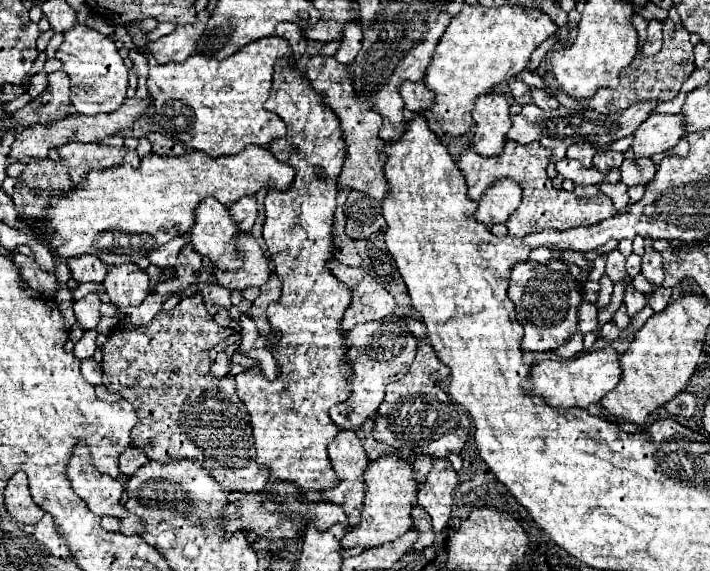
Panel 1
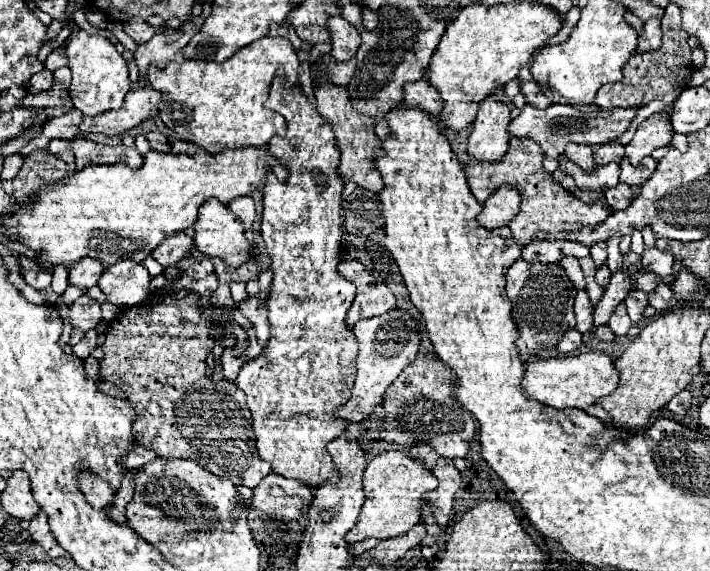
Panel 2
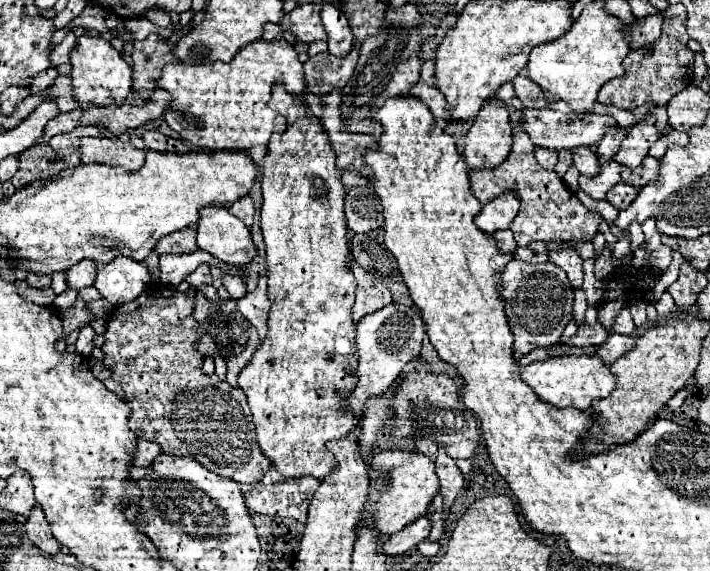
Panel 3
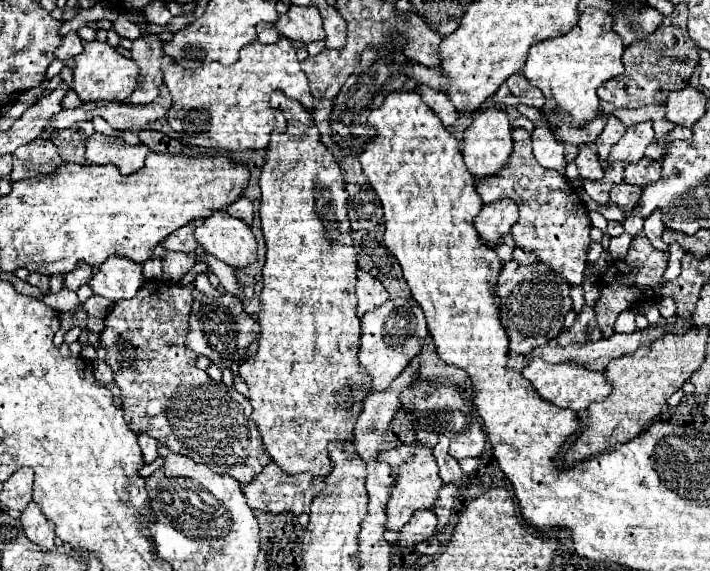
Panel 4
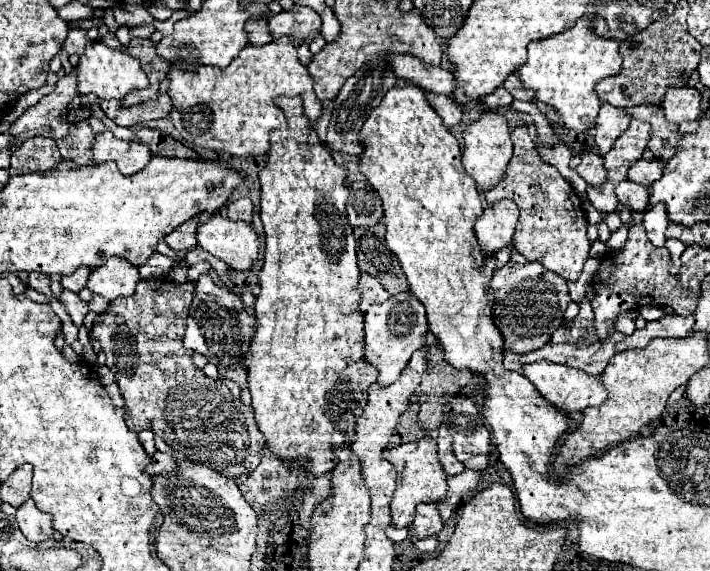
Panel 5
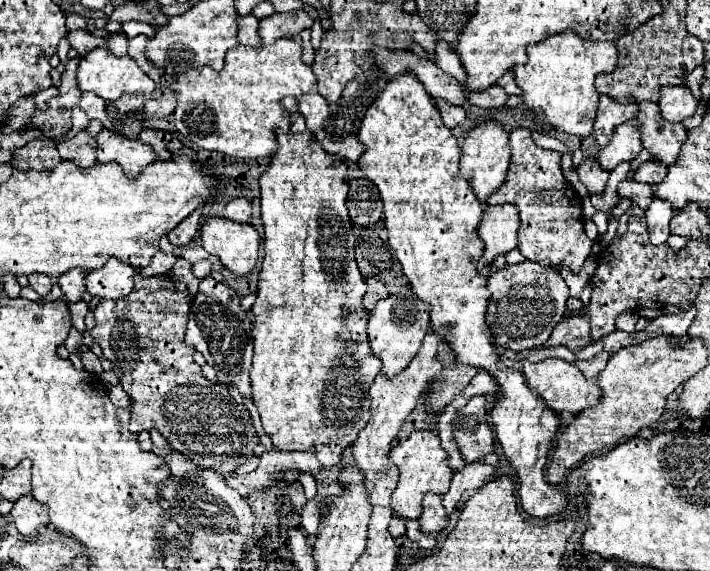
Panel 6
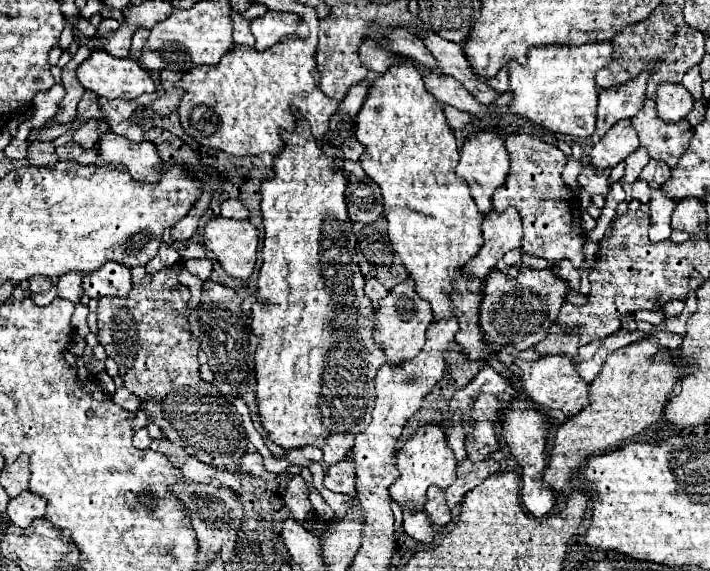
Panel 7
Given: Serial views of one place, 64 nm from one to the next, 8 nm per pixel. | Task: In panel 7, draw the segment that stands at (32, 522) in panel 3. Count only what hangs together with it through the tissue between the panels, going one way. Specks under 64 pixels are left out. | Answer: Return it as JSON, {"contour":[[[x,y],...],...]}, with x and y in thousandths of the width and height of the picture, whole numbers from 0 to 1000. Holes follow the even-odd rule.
{"contour":[[[42,858],[25,865],[23,872],[14,876],[11,883],[11,904],[25,925],[39,925],[48,911],[65,907],[65,879],[62,872],[45,865]]]}

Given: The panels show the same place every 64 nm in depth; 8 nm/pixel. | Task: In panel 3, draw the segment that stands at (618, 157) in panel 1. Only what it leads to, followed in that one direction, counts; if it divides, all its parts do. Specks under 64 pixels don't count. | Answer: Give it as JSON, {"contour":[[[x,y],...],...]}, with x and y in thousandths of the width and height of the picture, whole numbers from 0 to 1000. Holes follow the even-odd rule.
{"contour":[[[859,224],[859,228],[854,231],[854,238],[842,249],[842,259],[839,259],[842,284],[845,284],[845,287],[859,284],[862,273],[873,263],[876,245],[879,245],[879,228],[876,228],[876,224]]]}

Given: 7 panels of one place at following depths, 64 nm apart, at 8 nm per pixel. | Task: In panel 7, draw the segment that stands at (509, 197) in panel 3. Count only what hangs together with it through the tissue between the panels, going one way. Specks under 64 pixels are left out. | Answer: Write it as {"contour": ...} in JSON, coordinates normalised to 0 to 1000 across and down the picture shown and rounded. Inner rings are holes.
{"contour":[[[713,364],[710,371],[690,368],[679,389],[682,431],[673,441],[670,455],[662,455],[651,476],[682,490],[696,469],[699,459],[724,434],[732,434],[735,420],[735,389],[727,364]]]}

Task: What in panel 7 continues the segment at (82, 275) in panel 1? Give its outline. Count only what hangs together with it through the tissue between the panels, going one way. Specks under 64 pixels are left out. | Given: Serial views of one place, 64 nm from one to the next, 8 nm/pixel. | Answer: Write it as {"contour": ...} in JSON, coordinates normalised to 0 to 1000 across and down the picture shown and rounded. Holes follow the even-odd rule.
{"contour":[[[96,476],[90,483],[82,487],[79,494],[79,504],[82,504],[82,518],[90,522],[90,525],[99,525],[99,529],[113,529],[118,508],[115,508],[115,480],[113,476]]]}

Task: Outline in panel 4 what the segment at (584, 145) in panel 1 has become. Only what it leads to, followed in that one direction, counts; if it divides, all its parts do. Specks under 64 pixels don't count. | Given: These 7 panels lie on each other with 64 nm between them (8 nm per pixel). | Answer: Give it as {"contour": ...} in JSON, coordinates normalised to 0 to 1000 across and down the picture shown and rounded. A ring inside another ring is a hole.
{"contour":[[[817,259],[808,284],[814,291],[817,308],[825,312],[825,315],[845,315],[848,305],[851,305],[848,284],[842,280],[842,273],[839,273],[839,266],[834,259]]]}

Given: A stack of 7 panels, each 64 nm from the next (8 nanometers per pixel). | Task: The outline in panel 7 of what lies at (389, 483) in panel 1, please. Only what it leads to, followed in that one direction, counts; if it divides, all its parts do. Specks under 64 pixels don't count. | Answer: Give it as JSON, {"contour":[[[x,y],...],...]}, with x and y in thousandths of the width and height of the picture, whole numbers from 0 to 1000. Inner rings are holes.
{"contour":[[[611,743],[592,746],[583,757],[583,764],[558,795],[558,816],[563,823],[563,837],[552,848],[549,869],[563,890],[575,890],[575,893],[583,893],[583,897],[592,897],[597,890],[603,851],[617,851],[617,855],[628,858],[642,841],[639,792],[628,781],[625,750],[611,746]]]}

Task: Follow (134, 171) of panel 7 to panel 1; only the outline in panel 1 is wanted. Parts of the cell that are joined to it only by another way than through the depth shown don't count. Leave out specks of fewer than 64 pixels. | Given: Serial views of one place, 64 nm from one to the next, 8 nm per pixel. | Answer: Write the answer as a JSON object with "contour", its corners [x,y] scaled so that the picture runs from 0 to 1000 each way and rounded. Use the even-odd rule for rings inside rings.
{"contour":[[[90,252],[82,259],[82,270],[87,277],[87,287],[96,294],[101,326],[107,329],[118,322],[118,308],[124,308],[127,298],[152,298],[172,287],[192,294],[197,287],[192,263],[183,263],[177,256],[158,259],[144,252]]]}

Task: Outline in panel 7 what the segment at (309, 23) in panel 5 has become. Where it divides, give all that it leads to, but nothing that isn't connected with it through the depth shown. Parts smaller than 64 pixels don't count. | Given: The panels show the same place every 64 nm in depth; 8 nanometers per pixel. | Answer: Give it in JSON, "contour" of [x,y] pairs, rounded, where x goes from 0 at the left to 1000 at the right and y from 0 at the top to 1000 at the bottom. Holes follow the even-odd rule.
{"contour":[[[377,18],[369,32],[355,35],[355,60],[361,67],[361,88],[375,88],[389,74],[414,63],[417,46],[425,39],[420,25],[397,25]]]}

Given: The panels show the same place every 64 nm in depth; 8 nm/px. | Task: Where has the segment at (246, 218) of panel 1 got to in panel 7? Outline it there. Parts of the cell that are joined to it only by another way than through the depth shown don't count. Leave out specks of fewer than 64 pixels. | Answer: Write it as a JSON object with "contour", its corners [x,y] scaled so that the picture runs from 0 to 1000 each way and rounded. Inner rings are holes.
{"contour":[[[318,350],[313,357],[313,382],[324,382],[324,385],[346,385],[349,382],[349,364],[344,361],[341,350]]]}

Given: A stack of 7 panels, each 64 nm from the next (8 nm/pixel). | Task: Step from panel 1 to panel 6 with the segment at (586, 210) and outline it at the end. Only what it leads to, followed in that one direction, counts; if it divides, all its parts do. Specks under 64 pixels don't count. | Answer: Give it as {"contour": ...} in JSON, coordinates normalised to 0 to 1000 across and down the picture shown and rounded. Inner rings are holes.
{"contour":[[[727,224],[718,235],[721,280],[715,294],[713,319],[687,343],[687,357],[721,354],[732,368],[732,406],[730,438],[738,452],[758,459],[772,469],[803,469],[814,480],[823,455],[834,441],[834,420],[823,410],[823,382],[815,361],[804,354],[811,340],[808,329],[794,315],[789,298],[789,270],[777,263],[758,259],[741,224]]]}

